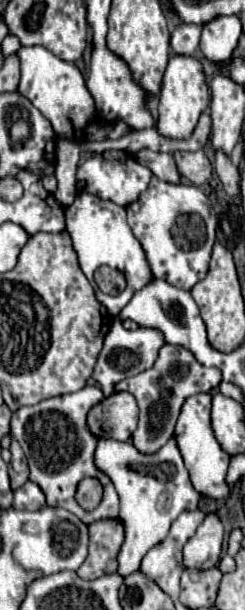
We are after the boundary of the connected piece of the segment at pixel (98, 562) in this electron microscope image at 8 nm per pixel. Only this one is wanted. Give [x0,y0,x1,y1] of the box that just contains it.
[78,520,124,580]

